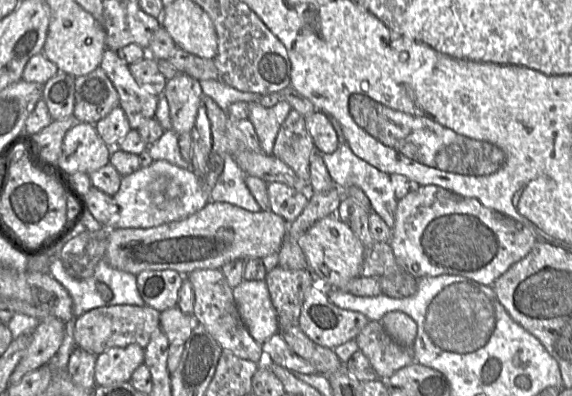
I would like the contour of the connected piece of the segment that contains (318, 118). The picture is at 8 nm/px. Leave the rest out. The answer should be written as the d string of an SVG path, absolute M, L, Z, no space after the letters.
M319 110L305 117L306 126L313 138L316 152L331 154L340 145L338 135L333 127L330 117Z

